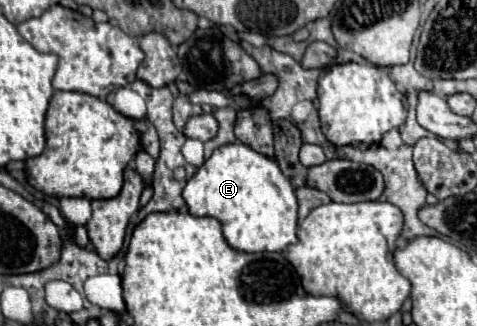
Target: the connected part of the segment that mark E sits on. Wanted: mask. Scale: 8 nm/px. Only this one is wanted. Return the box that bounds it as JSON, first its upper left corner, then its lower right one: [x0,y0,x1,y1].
[182,142,298,252]

